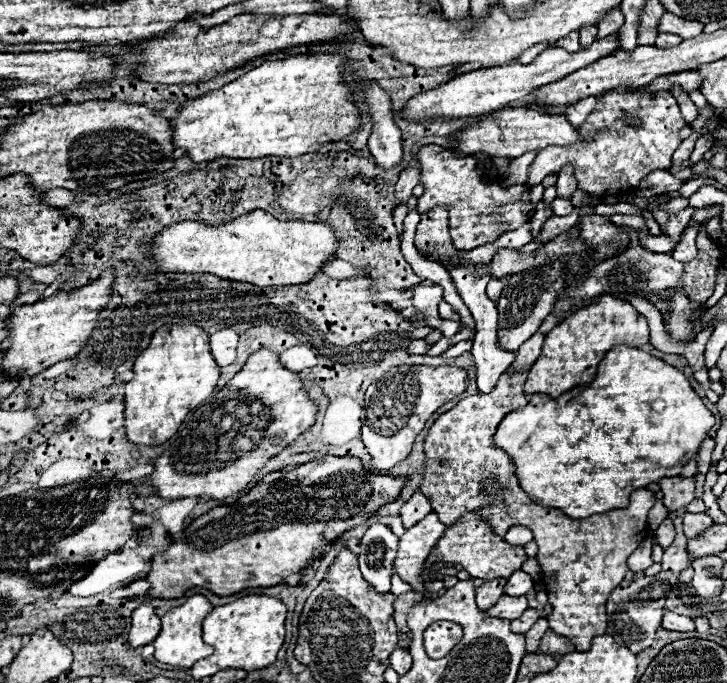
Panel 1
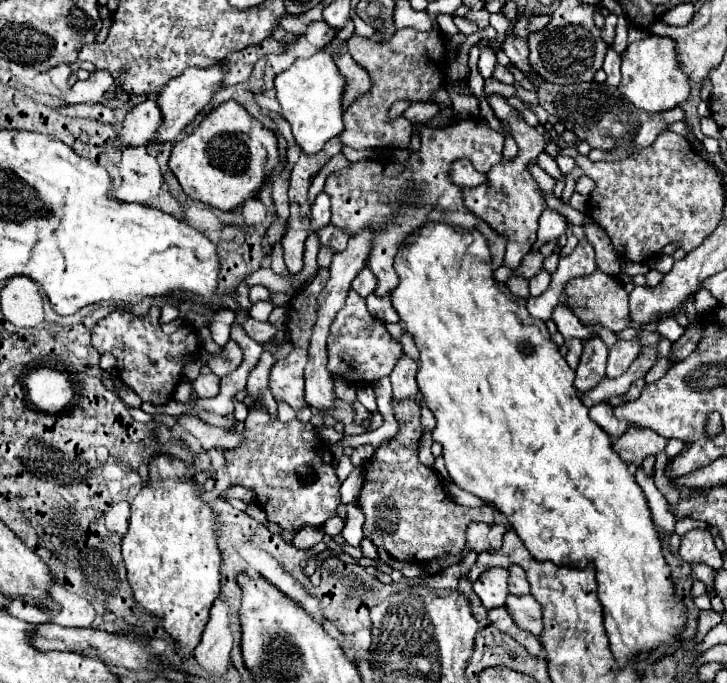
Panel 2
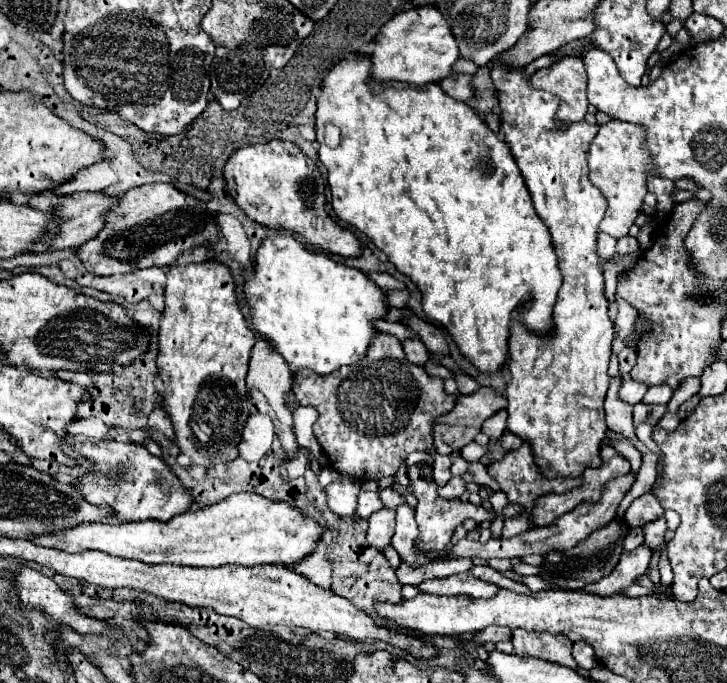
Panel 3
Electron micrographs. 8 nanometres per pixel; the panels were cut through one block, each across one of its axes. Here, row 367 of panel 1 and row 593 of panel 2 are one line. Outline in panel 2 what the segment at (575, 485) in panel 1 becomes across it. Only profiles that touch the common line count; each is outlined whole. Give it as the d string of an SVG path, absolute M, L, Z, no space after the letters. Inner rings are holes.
M428 222L420 226L412 236L406 236L402 246L398 248L394 270L400 276L400 284L392 290L392 306L398 312L404 330L412 334L416 348L420 350L420 368L418 368L418 386L420 392L432 410L436 418L434 428L434 442L440 442L444 446L444 460L446 470L454 484L458 484L462 490L496 504L496 508L508 518L510 526L518 532L526 548L530 548L530 554L536 560L552 560L560 566L574 566L574 568L586 568L588 562L596 568L596 580L598 580L598 598L604 608L604 626L606 634L610 638L610 650L620 662L620 666L626 664L634 654L644 654L646 650L654 650L664 642L672 642L678 638L680 628L684 626L684 606L674 600L672 590L672 578L670 568L662 556L662 542L658 538L658 530L652 522L650 508L646 502L646 496L642 488L636 484L634 476L628 470L628 464L614 452L610 436L590 420L588 408L582 404L578 390L574 386L574 370L566 364L566 360L560 356L558 346L552 342L550 332L542 320L536 320L526 310L526 298L510 294L508 286L504 282L498 282L494 278L492 268L492 254L488 248L486 236L478 228L458 228L452 230L450 224L444 222Z

